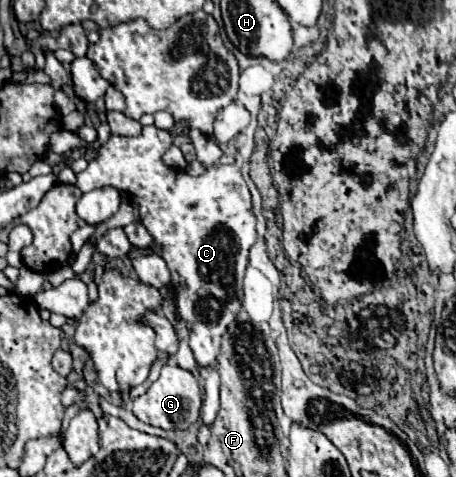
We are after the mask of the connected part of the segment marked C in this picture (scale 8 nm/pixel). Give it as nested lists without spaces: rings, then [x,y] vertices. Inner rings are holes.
[[[184,123],[174,125],[172,129],[156,129],[154,125],[144,127],[142,135],[138,137],[122,137],[122,135],[110,135],[110,139],[98,149],[96,157],[88,161],[88,169],[78,173],[76,187],[82,193],[88,193],[92,189],[100,189],[106,185],[112,185],[124,193],[130,195],[132,203],[140,209],[140,221],[152,235],[154,245],[160,249],[154,251],[138,249],[136,253],[128,253],[130,259],[136,259],[140,255],[158,255],[166,261],[170,273],[172,273],[172,285],[176,295],[176,311],[186,321],[186,327],[190,331],[190,349],[194,353],[194,359],[200,367],[212,367],[216,369],[216,357],[220,353],[220,341],[226,333],[228,325],[236,319],[242,299],[244,299],[244,271],[248,267],[248,249],[256,243],[256,217],[252,213],[252,201],[246,181],[242,179],[242,173],[236,165],[214,165],[206,171],[202,177],[190,177],[184,169],[172,169],[162,163],[162,155],[172,147],[172,139],[178,133],[186,133]]]

